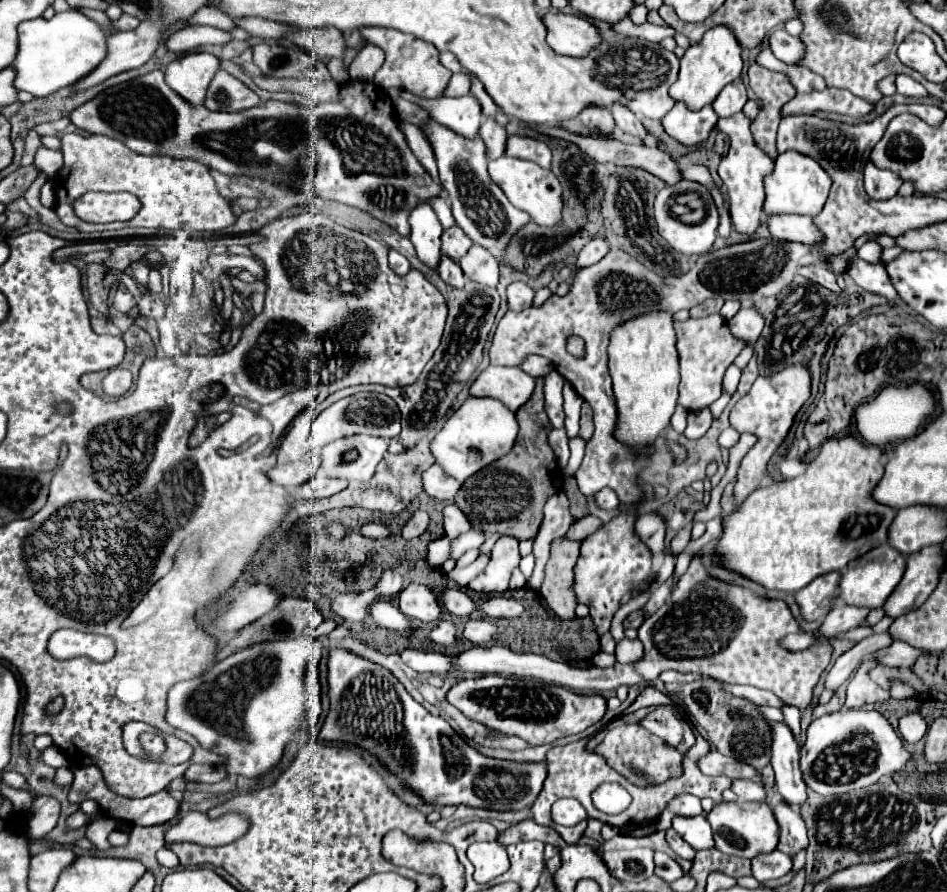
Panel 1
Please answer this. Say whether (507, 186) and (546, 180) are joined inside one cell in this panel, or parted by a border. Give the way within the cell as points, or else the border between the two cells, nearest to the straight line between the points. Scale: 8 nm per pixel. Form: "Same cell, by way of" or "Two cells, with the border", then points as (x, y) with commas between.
Same cell, by way of (508, 187), (526, 192)

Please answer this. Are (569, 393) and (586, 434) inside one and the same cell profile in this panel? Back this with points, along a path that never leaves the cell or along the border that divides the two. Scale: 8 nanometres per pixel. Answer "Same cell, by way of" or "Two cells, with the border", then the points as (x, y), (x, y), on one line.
Two cells, with the border (579, 436), (581, 406), (584, 402)

